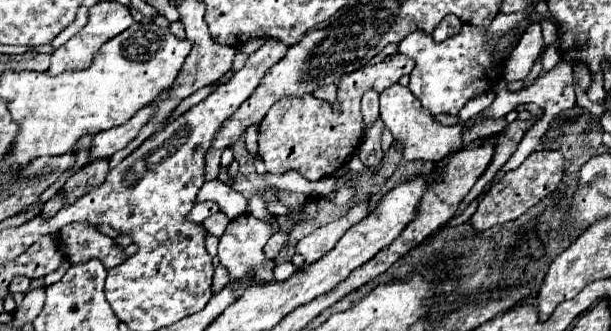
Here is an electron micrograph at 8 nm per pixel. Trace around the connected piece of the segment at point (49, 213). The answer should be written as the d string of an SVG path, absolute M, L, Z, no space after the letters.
M57 193L51 199L49 199L45 204L42 211L43 219L48 219L55 215L57 211L63 206L64 204L64 195L63 193Z

